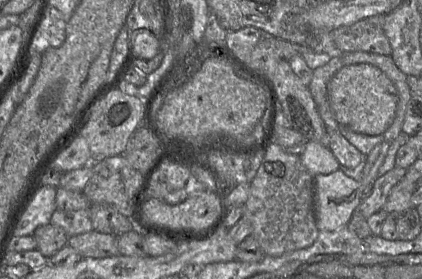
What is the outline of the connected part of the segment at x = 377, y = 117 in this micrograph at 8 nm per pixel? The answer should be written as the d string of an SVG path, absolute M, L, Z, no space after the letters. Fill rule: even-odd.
M371 64L342 67L327 85L328 101L338 124L350 130L370 135L382 135L393 123L397 108L397 92L391 80Z

